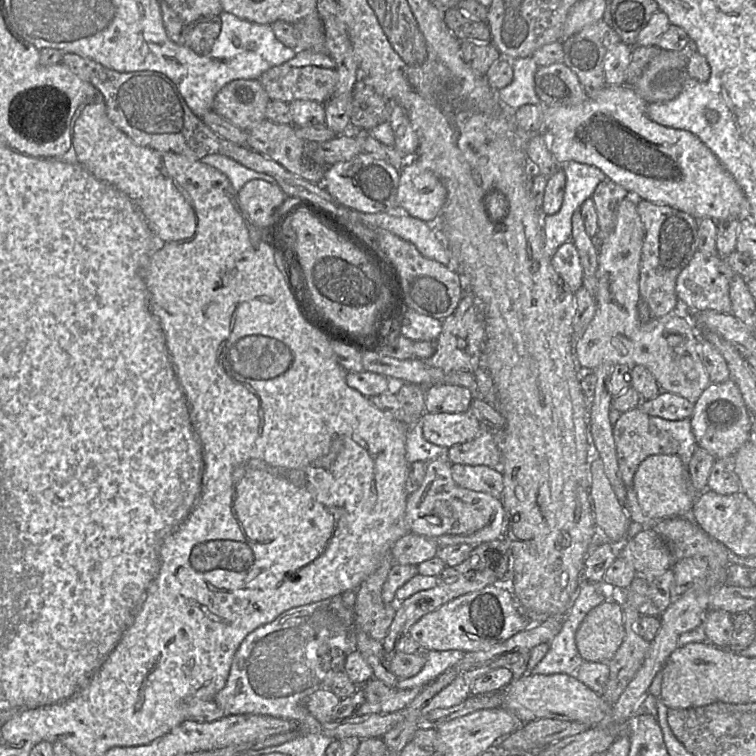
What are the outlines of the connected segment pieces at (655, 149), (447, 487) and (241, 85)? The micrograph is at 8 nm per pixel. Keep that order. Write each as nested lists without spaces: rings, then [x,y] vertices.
[[[606,85],[601,90],[596,93],[591,93],[588,95],[586,100],[582,103],[573,106],[545,106],[539,104],[542,109],[543,116],[543,130],[550,134],[550,149],[555,160],[560,164],[564,165],[569,161],[576,161],[584,164],[589,164],[599,168],[607,178],[624,187],[631,196],[638,199],[644,199],[660,204],[666,204],[672,206],[676,209],[684,211],[695,218],[709,217],[713,219],[716,223],[718,221],[727,220],[743,220],[749,219],[750,216],[750,206],[749,203],[735,179],[732,175],[724,168],[715,154],[693,133],[674,129],[660,125],[653,120],[651,120],[646,112],[647,102],[641,98],[633,87],[626,85],[612,86]]]
[[[447,458],[428,462],[420,487],[406,501],[405,522],[409,533],[433,538],[439,548],[463,543],[478,546],[499,539],[506,518],[501,498],[460,487],[452,478],[451,466]]]
[[[236,79],[219,90],[212,111],[233,125],[249,131],[266,120],[266,108],[270,101],[258,79]]]

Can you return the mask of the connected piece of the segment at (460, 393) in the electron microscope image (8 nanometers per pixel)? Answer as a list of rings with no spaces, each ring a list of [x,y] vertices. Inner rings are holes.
[[[459,385],[427,386],[425,393],[425,412],[463,413],[470,409],[474,391]]]

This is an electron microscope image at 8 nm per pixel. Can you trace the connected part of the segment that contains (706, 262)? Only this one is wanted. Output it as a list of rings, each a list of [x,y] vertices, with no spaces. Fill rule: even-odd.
[[[699,249],[676,281],[676,293],[681,303],[681,308],[688,308],[692,312],[713,310],[720,313],[731,313],[729,290],[730,283],[736,274],[719,255],[706,254]],[[687,281],[700,287],[702,293],[695,293],[688,288]]]

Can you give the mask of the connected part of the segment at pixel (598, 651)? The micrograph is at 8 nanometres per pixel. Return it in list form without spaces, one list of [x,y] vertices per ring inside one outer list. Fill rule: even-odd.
[[[618,594],[618,599],[604,601],[590,610],[576,632],[575,641],[584,661],[608,662],[622,644],[624,635],[622,599]]]

